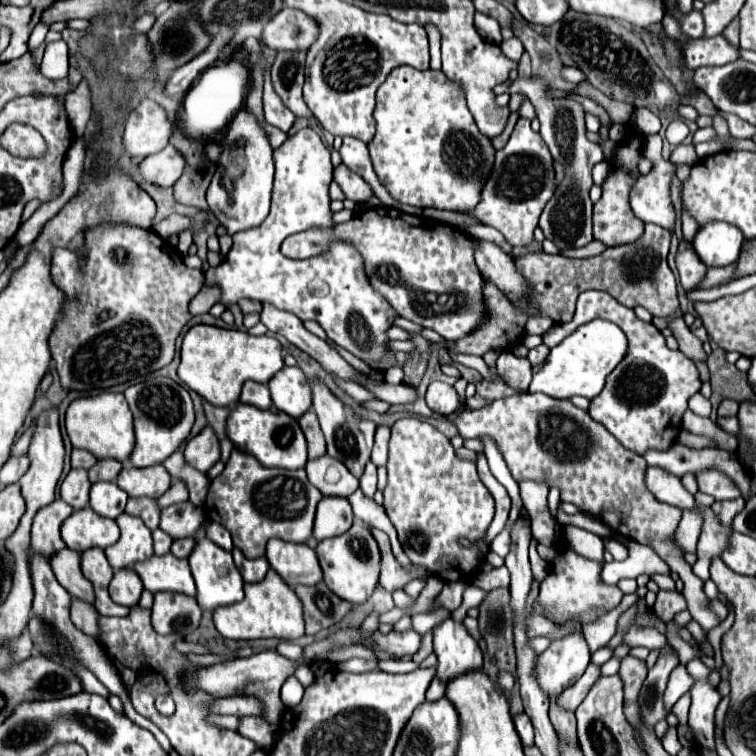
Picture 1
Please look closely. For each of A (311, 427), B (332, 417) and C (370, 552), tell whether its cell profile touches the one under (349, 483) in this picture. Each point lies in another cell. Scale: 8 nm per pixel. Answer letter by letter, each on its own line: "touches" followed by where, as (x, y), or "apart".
A: touches (316, 458)
B: touches (342, 464)
C: apart

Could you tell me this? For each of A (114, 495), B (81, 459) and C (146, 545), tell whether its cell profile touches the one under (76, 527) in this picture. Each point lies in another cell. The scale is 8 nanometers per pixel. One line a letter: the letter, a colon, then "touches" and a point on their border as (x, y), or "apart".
A: touches (100, 514)
B: apart
C: touches (118, 537)

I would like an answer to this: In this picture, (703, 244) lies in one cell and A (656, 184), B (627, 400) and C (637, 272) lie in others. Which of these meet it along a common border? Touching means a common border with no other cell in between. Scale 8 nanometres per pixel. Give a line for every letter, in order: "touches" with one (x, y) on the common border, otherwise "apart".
A: apart
B: apart
C: apart

